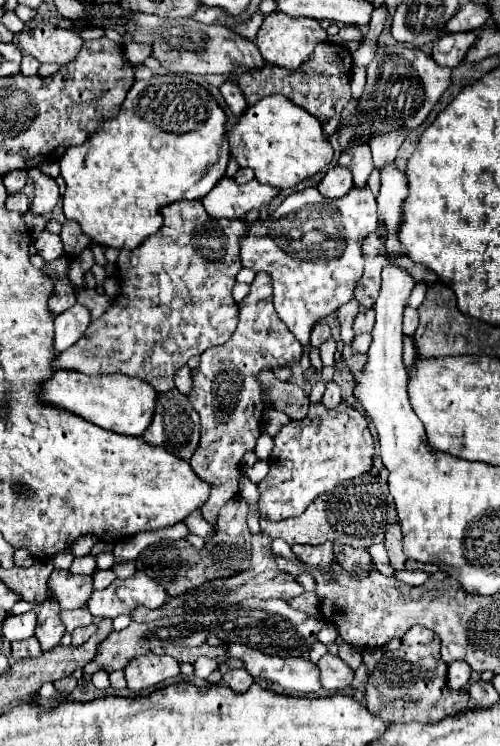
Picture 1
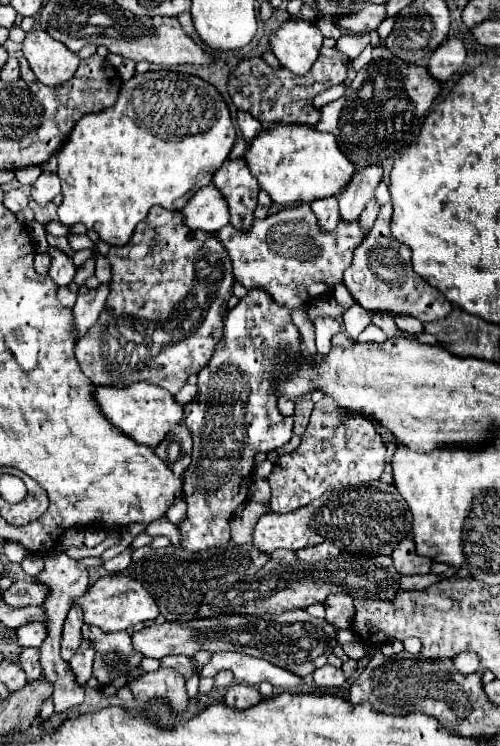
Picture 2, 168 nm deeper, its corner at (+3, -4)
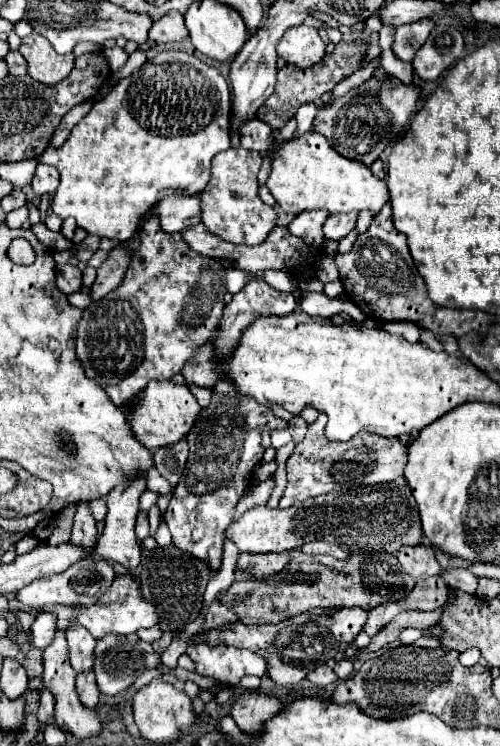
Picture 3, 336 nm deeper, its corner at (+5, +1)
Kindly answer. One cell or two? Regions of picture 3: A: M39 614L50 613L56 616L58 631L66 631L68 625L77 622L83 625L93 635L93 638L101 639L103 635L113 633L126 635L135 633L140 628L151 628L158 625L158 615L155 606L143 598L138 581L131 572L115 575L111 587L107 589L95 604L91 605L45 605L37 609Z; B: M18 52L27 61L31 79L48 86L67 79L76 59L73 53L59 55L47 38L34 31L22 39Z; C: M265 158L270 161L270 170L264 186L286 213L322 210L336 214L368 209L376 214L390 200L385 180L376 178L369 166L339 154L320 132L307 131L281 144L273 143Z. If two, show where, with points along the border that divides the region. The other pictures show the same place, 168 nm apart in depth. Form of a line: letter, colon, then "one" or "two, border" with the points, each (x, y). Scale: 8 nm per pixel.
A: one
B: one
C: one

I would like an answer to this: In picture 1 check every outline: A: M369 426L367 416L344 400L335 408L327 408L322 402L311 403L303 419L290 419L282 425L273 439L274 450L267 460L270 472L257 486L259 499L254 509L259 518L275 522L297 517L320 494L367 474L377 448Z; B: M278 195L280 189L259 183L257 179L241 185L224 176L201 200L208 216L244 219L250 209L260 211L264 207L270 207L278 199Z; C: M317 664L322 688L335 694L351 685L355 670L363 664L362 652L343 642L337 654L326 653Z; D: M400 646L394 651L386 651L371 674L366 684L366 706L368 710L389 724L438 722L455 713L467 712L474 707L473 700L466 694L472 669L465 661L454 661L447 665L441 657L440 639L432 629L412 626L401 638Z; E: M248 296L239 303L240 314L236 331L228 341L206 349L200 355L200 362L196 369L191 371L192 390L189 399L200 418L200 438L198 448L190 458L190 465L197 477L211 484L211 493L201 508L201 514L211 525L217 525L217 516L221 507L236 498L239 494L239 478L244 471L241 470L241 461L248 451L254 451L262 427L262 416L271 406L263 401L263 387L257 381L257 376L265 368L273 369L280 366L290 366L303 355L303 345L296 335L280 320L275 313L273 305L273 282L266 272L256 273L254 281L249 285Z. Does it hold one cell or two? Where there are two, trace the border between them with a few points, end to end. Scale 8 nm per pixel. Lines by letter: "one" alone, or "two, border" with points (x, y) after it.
A: one
B: one
C: two, border (337, 653), (345, 663), (354, 670)
D: two, border (448, 665), (445, 685), (449, 689), (463, 691)
E: one

